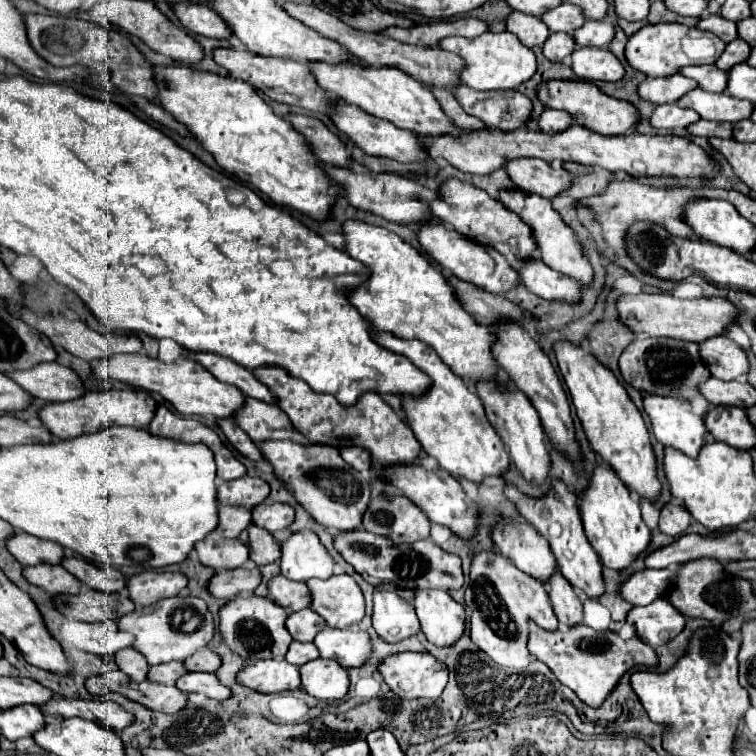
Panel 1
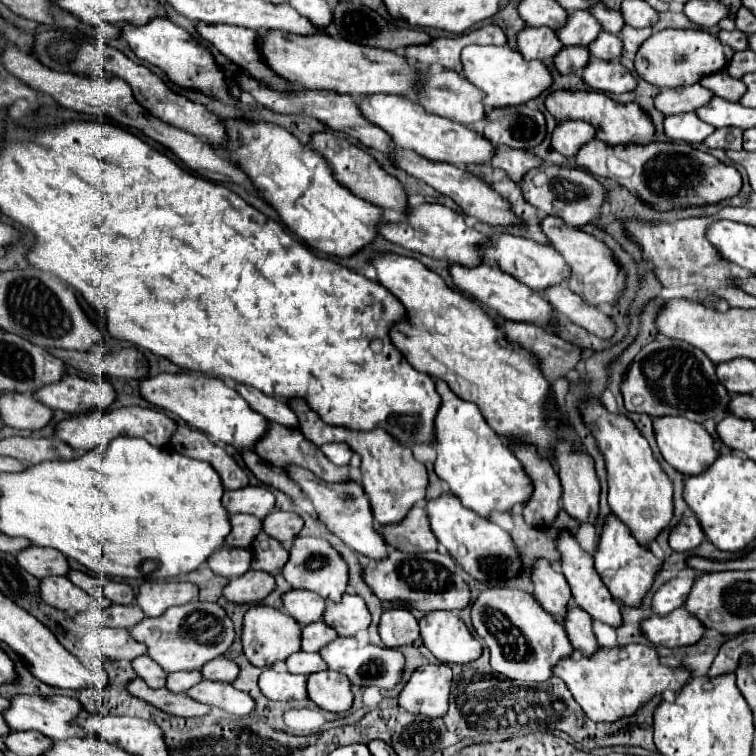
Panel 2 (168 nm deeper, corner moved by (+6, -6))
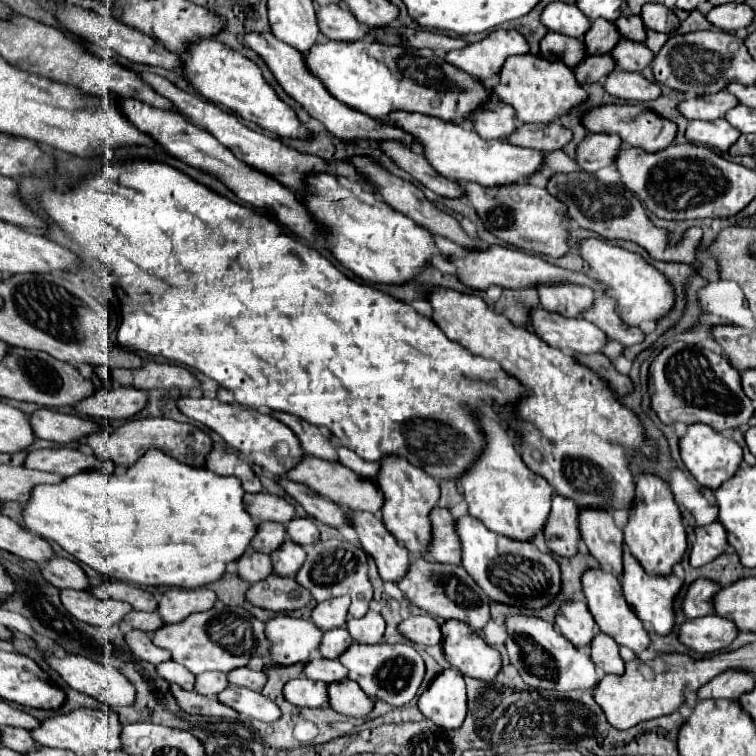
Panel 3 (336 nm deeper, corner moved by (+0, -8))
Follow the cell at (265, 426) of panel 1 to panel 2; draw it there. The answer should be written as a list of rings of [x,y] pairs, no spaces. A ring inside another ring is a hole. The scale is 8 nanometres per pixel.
[[[271,422],[269,432],[253,446],[253,450],[281,468],[287,464],[299,464],[311,472],[317,472],[317,478],[325,478],[325,482],[341,482],[341,478],[349,478],[349,466],[331,464],[323,452],[313,446],[313,442],[305,440],[305,436],[295,428],[285,428]]]

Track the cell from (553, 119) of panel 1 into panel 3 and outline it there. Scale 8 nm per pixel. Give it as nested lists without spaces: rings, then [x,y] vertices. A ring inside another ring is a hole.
[[[589,134],[577,148],[577,162],[585,172],[597,172],[599,168],[613,166],[621,150],[619,136],[599,136]]]

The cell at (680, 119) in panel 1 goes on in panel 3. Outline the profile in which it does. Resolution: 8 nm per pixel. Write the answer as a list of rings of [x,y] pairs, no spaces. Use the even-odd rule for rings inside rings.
[[[723,118],[713,120],[713,122],[693,120],[693,122],[689,122],[689,128],[687,128],[689,142],[705,144],[717,152],[729,152],[729,148],[737,142],[739,136],[741,136],[741,132]]]

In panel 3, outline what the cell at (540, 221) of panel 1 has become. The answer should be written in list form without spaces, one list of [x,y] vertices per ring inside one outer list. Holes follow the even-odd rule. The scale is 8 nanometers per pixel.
[[[589,238],[581,242],[581,254],[589,262],[589,266],[595,270],[595,280],[607,284],[605,296],[615,298],[619,304],[619,316],[625,324],[639,326],[645,320],[661,320],[675,308],[675,290],[669,278],[659,272],[653,264],[649,264],[643,256],[633,254],[629,250],[617,248],[607,244],[605,240]]]

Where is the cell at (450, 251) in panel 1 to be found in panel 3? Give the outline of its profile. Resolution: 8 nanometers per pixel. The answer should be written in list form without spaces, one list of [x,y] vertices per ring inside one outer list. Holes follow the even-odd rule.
[[[543,308],[533,312],[533,328],[537,330],[539,338],[547,340],[547,344],[559,350],[569,348],[575,354],[603,352],[609,340],[603,330],[585,318],[563,320],[563,316],[555,316]]]

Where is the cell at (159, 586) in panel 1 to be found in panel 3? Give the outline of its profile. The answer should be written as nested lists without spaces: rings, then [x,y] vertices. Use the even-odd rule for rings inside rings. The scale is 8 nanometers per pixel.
[[[197,588],[197,590],[167,590],[159,602],[159,614],[165,620],[165,624],[177,624],[185,620],[189,614],[205,612],[215,606],[215,592],[209,588]]]

